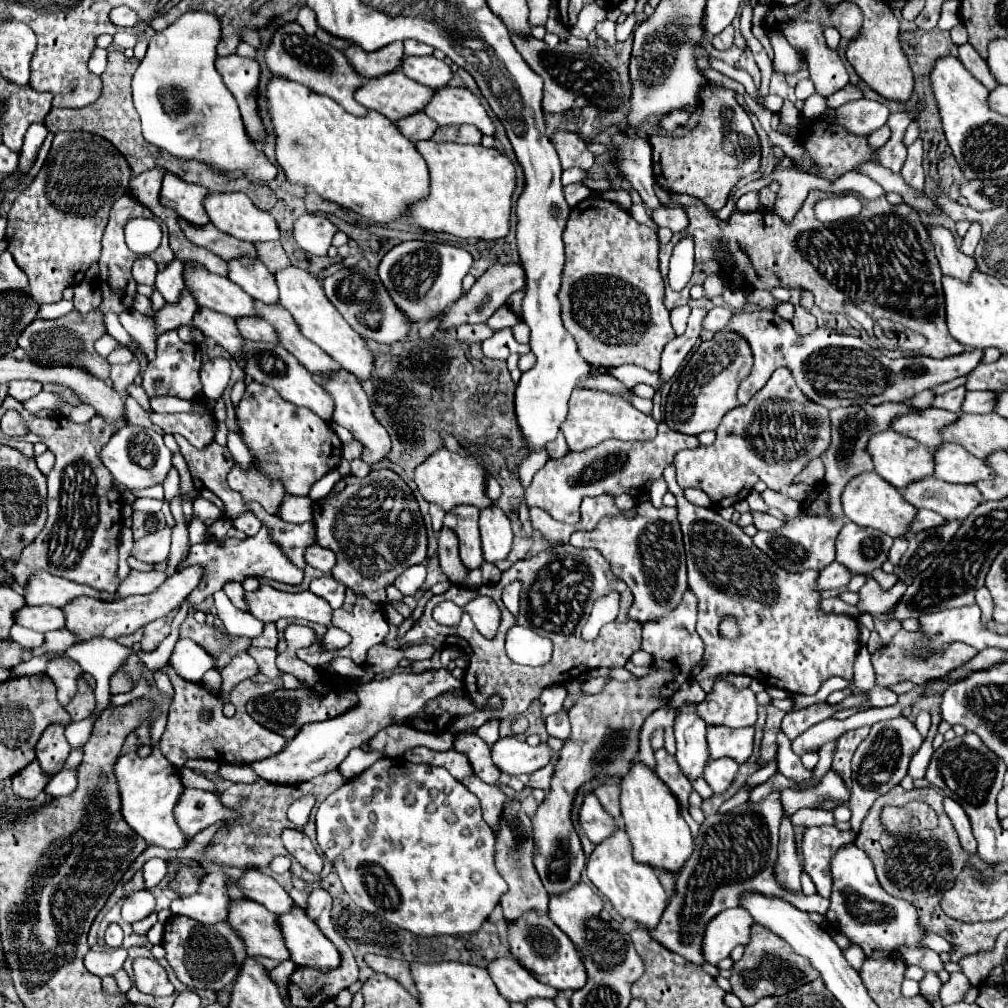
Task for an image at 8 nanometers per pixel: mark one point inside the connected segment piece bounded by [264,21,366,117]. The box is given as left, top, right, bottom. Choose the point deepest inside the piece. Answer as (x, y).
(292, 53)

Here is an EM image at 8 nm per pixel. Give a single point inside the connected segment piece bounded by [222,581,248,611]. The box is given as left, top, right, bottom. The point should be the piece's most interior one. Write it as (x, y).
(233, 589)

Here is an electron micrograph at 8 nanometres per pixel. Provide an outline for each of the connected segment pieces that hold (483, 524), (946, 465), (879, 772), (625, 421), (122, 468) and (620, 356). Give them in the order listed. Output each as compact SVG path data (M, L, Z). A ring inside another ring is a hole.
M490 505L480 511L480 535L484 559L488 563L496 563L510 553L512 527L508 517L496 505Z
M942 443L942 447L934 451L934 477L948 483L976 483L990 479L992 471L984 461L978 461L978 457L970 457L960 445Z
M896 717L888 721L878 721L872 725L868 737L858 745L854 757L852 757L852 797L848 801L848 807L852 811L852 833L854 837L860 833L862 821L866 817L866 811L870 805L884 793L888 793L894 785L902 781L908 769L910 757L918 751L922 745L922 737L916 731L914 723L910 723L906 717Z
M574 389L570 397L570 411L568 419L562 425L562 433L576 433L576 451L590 449L604 439L618 439L618 441L648 441L656 437L656 423L650 415L634 409L620 397L588 391L588 389Z
M126 425L118 433L114 433L108 441L108 445L102 447L100 451L102 463L110 469L112 477L122 483L128 489L140 491L148 489L152 485L158 485L166 479L168 471L172 469L172 451L164 445L162 435L156 433L154 429L146 427L136 427L136 425Z
M590 195L580 201L564 229L566 265L562 271L562 285L558 301L562 305L562 319L566 331L576 339L578 353L592 367L620 367L638 365L656 373L660 369L660 355L664 345L676 337L670 311L664 305L664 279L658 269L658 237L648 225L632 219L632 215L616 203Z

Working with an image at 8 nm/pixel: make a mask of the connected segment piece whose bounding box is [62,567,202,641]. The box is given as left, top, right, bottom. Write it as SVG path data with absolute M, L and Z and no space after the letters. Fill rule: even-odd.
M188 567L184 571L176 571L150 595L132 595L120 601L94 601L92 597L78 597L78 601L70 601L70 605L62 607L62 611L66 613L66 627L78 635L76 641L84 641L94 635L102 635L108 639L130 635L136 629L148 625L150 621L164 617L172 609L176 609L192 593L200 577L202 577L202 567Z

